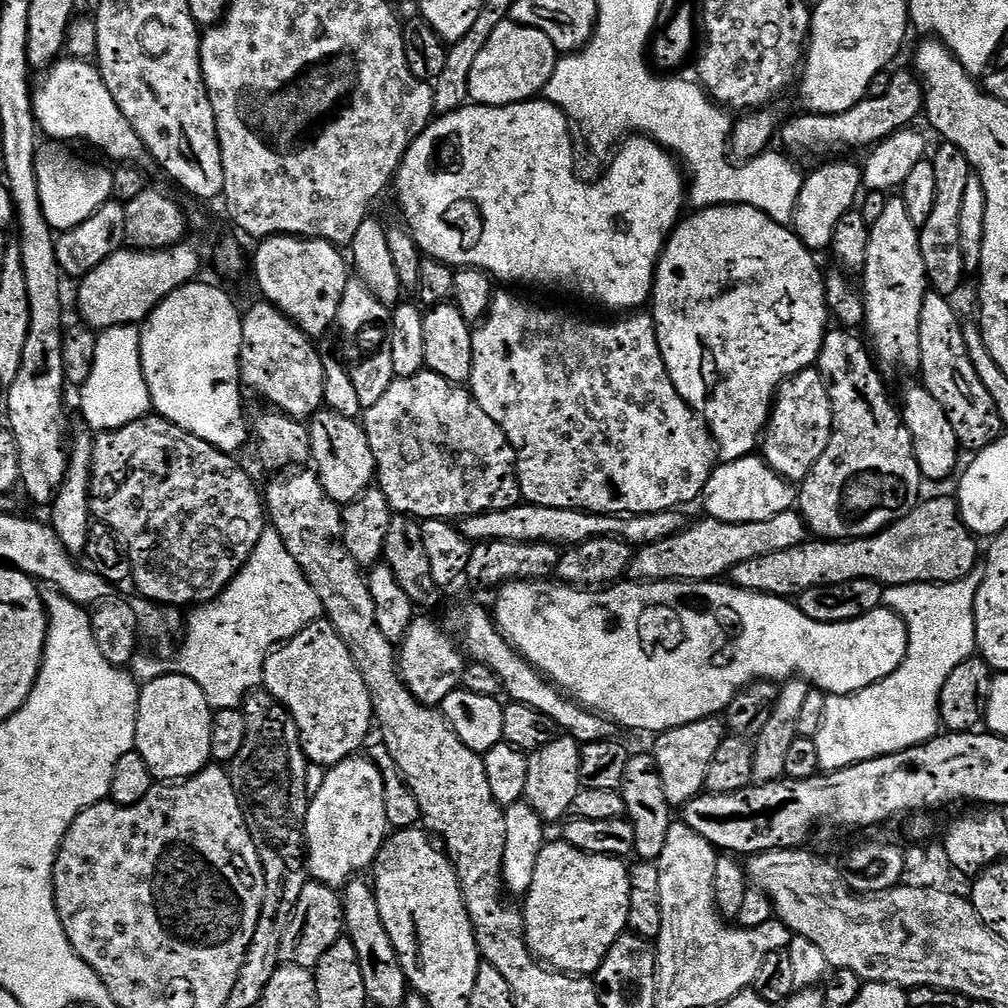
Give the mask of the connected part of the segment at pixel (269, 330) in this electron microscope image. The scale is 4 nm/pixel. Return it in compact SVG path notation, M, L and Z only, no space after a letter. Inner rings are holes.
M259 302L242 316L242 346L240 347L240 383L245 389L257 392L271 407L287 416L311 418L324 404L324 359L315 348L313 337L302 331L292 319L272 304Z

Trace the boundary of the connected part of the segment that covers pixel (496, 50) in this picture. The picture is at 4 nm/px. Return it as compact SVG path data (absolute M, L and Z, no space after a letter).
M499 24L487 39L486 46L482 46L478 58L474 58L468 83L469 101L501 108L539 97L550 82L550 74L554 74L557 59L554 42L550 42L542 30L531 28L529 24Z

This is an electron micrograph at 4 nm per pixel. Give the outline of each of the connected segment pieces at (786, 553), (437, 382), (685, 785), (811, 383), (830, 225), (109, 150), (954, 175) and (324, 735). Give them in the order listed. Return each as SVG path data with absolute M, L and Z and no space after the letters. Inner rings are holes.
M951 495L927 500L876 536L827 542L812 538L790 550L778 550L762 558L750 558L750 562L738 562L730 573L731 583L747 592L788 598L814 586L851 580L877 580L879 584L891 586L949 584L966 578L982 560L982 548L976 545L977 537L965 526L957 501Z
M427 370L414 374L410 378L398 376L392 381L390 390L386 390L386 394L382 394L382 398L378 398L378 402L374 402L374 406L363 409L362 423L376 463L375 483L382 490L382 494L386 494L393 513L410 516L421 522L426 520L459 522L468 516L477 516L483 512L506 510L521 503L520 483L516 473L516 452L510 446L510 442L503 430L498 426L498 422L494 422L494 418L490 418L490 414L486 414L486 410L482 410L482 406L478 406L478 402L465 385L451 384L449 380L442 378L442 374L434 374Z
M709 718L690 722L686 726L671 728L655 737L656 745L650 748L650 754L656 759L658 774L662 778L662 790L666 790L666 802L673 809L683 809L685 804L705 791L706 770L710 770L710 758L722 746L726 728L719 719Z
M819 367L804 368L789 380L783 380L776 390L776 399L772 401L772 415L768 417L768 426L762 437L762 458L783 480L802 482L814 470L818 458L822 458L830 442L831 433L832 403L826 382L822 378Z
M836 160L833 164L824 164L821 168L814 169L812 173L809 171L798 194L798 206L791 223L797 238L814 254L820 254L823 248L824 251L831 249L838 221L841 220L842 214L857 207L863 188L864 174L859 163Z
M61 58L43 73L44 81L35 85L32 109L41 133L52 142L85 140L105 152L116 164L144 166L150 157L142 138L126 122L126 114L118 110L114 94L106 90L99 67L84 58Z
M947 142L941 143L941 145L941 148L936 153L933 151L930 156L938 181L938 191L934 197L934 210L926 221L926 226L919 229L920 249L922 250L922 262L926 262L926 274L931 291L936 292L939 296L952 298L959 290L964 276L966 277L964 255L960 245L962 233L959 220L966 182L970 182L974 178L974 169L966 158L966 154L962 154L962 150L958 150L958 146Z
M326 618L315 620L292 640L269 652L264 663L263 687L294 718L300 745L313 765L343 764L361 751L368 731L373 731L372 699L334 626Z

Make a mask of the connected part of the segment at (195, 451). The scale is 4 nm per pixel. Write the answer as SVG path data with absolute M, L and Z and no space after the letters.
M159 414L143 416L141 420L135 420L121 428L101 432L93 439L92 481L88 491L92 514L99 523L106 525L111 532L120 537L120 543L124 545L128 561L132 567L131 583L136 583L136 588L140 591L137 593L143 599L169 606L207 604L208 601L216 599L227 590L230 581L239 574L242 566L250 558L254 546L258 546L262 534L266 531L266 505L262 499L261 489L259 487L256 489L255 482L248 477L247 470L236 459L235 455L210 446L210 442L182 430L182 426L170 422L165 416Z

